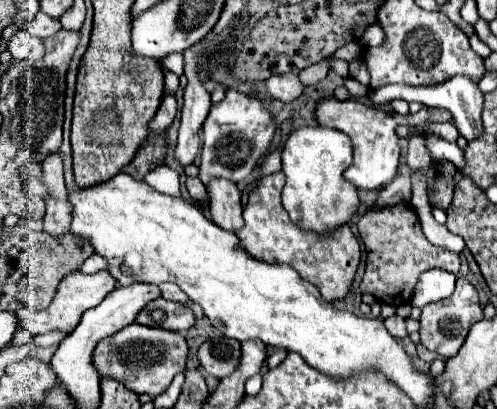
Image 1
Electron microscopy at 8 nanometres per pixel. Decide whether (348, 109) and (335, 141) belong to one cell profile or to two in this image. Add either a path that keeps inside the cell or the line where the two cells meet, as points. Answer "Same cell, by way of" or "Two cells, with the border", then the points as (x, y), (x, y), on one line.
Two cells, with the border (317, 123), (321, 126), (340, 130), (351, 139), (354, 150), (353, 163), (350, 168), (347, 168), (344, 177), (345, 180), (354, 184), (358, 191)

